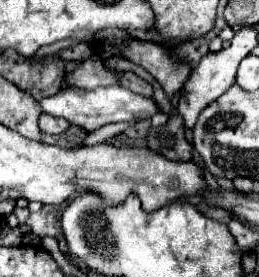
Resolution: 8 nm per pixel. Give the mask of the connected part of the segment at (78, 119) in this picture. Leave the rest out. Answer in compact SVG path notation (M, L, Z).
M108 86L108 88L96 88L96 90L80 90L80 88L68 88L60 90L56 96L40 100L40 106L46 114L52 116L62 116L70 124L80 126L88 132L110 124L110 122L130 122L130 120L150 120L154 114L160 112L158 104L152 98L140 96L130 92L128 88L122 86Z

